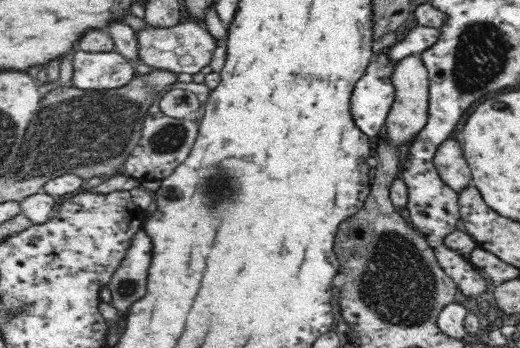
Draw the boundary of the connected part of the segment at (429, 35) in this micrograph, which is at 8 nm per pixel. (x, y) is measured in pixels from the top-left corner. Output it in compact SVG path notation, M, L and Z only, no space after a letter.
M415 26L410 29L402 41L396 42L390 47L387 56L391 58L391 62L397 63L400 59L413 55L413 53L421 53L429 49L440 35L440 28Z

